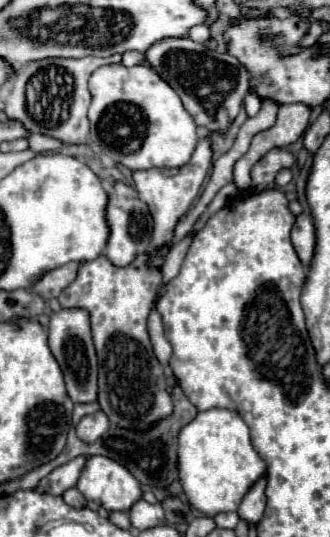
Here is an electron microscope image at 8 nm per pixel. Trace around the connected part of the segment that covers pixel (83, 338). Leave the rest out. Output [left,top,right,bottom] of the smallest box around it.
[49,308,97,404]

